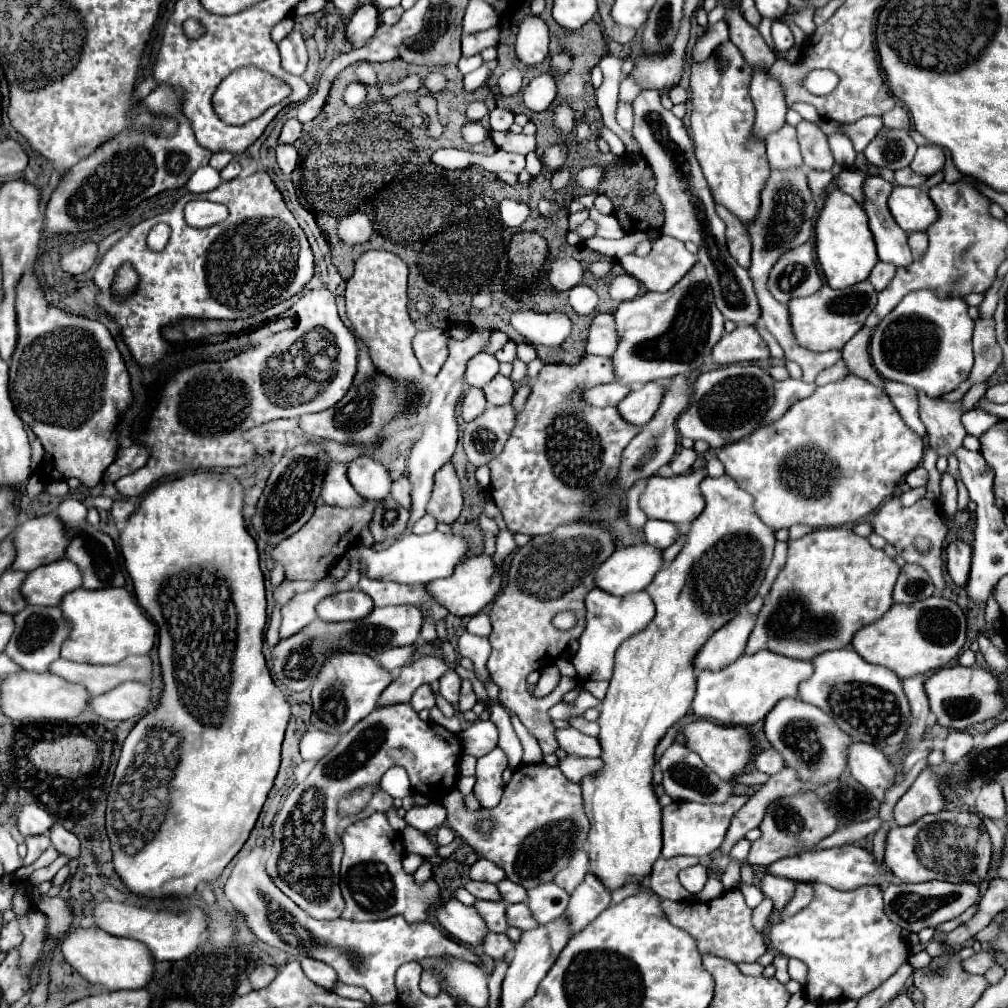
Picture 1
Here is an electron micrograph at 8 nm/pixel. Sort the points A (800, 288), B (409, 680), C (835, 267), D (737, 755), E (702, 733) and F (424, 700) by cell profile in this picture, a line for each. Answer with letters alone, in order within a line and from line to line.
A
B
C
D E
F

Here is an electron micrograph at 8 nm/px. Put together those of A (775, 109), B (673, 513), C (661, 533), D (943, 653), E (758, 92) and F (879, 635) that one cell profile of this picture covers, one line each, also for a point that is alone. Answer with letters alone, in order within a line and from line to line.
A E
B
C
D F

